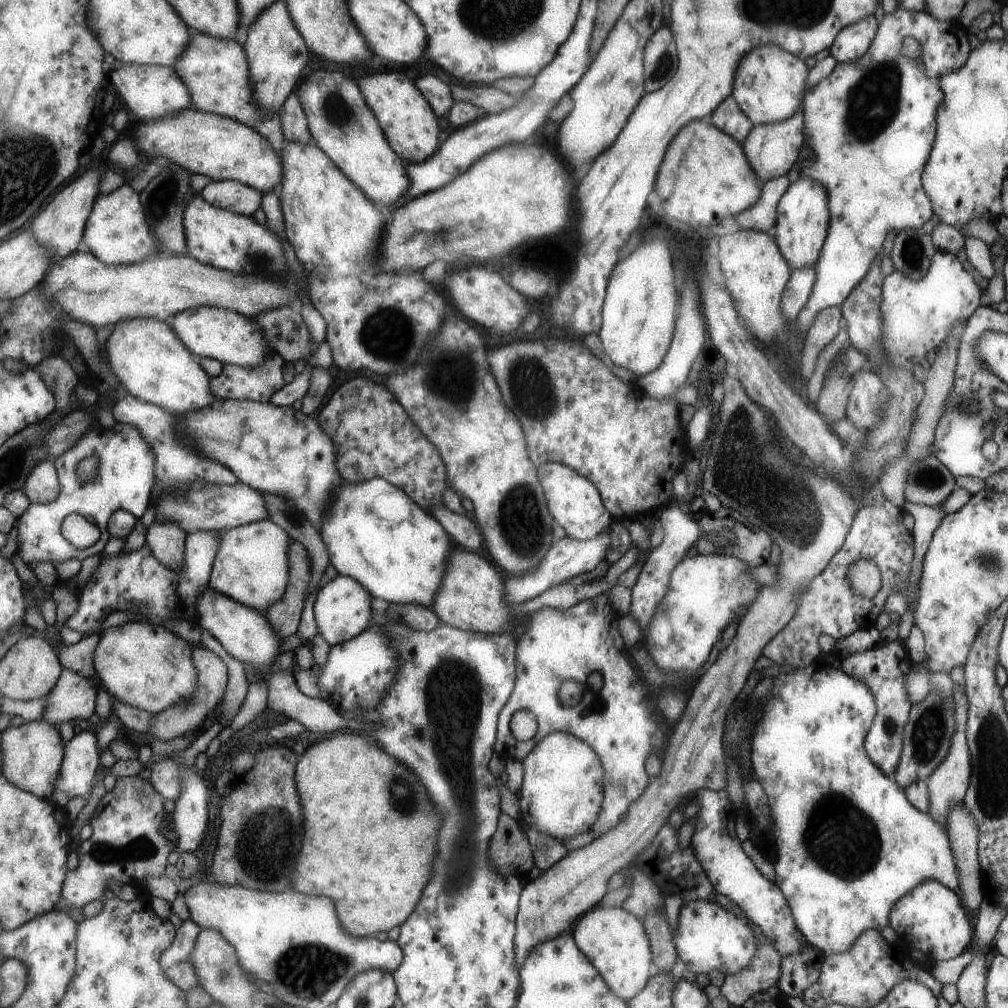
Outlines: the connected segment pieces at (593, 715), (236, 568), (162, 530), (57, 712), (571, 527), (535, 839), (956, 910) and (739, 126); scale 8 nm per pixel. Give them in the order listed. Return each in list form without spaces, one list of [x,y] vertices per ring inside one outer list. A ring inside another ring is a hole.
[[[605,594],[581,600],[569,608],[539,608],[525,622],[523,634],[517,638],[515,656],[516,681],[497,718],[497,744],[493,750],[503,760],[521,761],[535,742],[547,734],[565,732],[583,740],[600,758],[603,770],[601,786],[604,801],[601,802],[596,822],[587,830],[592,832],[593,840],[601,838],[627,816],[625,809],[643,794],[650,780],[645,773],[645,758],[651,752],[657,754],[663,744],[663,730],[661,724],[653,720],[653,706],[647,688],[639,676],[635,676],[623,654],[617,614]],[[592,672],[597,672],[603,681],[597,692],[587,685],[587,677]],[[565,680],[573,680],[583,688],[583,694],[575,706],[565,706],[557,698],[557,690]],[[521,708],[535,714],[537,732],[530,740],[516,742],[509,732],[509,718]]]
[[[271,520],[253,522],[247,526],[234,527],[217,531],[219,534],[219,550],[215,556],[212,571],[210,589],[218,594],[223,594],[233,600],[241,602],[241,605],[249,606],[253,610],[266,612],[269,606],[279,602],[289,586],[289,552],[293,539],[279,524]]]
[[[155,519],[146,531],[146,544],[159,562],[180,572],[185,562],[185,537],[177,524]]]
[[[64,668],[60,682],[49,694],[44,720],[59,727],[65,722],[91,718],[97,706],[97,691],[103,688],[99,672],[96,673],[97,676],[91,678]]]
[[[544,462],[536,470],[547,499],[549,514],[563,528],[567,537],[584,541],[607,530],[611,515],[604,507],[603,499],[599,498],[600,493],[594,483],[571,467],[565,466],[565,463]]]
[[[528,825],[526,829],[523,829],[523,832],[531,846],[534,866],[541,872],[553,866],[566,854],[564,844],[555,840],[553,836],[539,832],[539,830],[535,830]]]
[[[925,880],[893,902],[892,910],[888,913],[888,925],[911,947],[937,963],[964,956],[972,941],[969,917],[957,893],[937,880]]]
[[[731,96],[726,97],[710,116],[714,127],[725,131],[738,143],[748,136],[754,126]]]

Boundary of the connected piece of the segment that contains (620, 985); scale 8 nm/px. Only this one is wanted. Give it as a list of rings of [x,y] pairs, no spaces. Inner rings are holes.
[[[620,907],[590,909],[575,922],[572,939],[599,972],[609,992],[621,1000],[628,1001],[636,997],[651,977],[652,950],[649,950],[649,939],[642,921],[629,911]]]

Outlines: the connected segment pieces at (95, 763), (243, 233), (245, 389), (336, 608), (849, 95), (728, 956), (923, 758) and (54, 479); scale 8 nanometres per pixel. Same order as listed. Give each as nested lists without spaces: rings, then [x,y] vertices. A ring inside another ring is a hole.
[[[81,731],[65,746],[65,759],[57,789],[70,798],[89,797],[93,792],[93,780],[101,765],[97,750],[97,733]]]
[[[200,193],[191,196],[185,206],[185,229],[187,232],[188,255],[205,265],[235,274],[257,274],[269,280],[287,278],[291,273],[283,256],[279,234],[269,224],[259,224],[253,216],[236,214],[231,210],[215,207]]]
[[[276,351],[265,358],[263,364],[255,366],[255,368],[243,368],[235,364],[224,364],[225,368],[219,377],[212,378],[213,394],[221,399],[235,399],[257,401],[263,403],[271,403],[273,394],[277,394],[285,385],[285,376],[283,376],[283,368],[286,361],[281,354]]]
[[[338,575],[325,582],[313,600],[312,612],[316,623],[317,634],[327,644],[335,646],[364,633],[371,625],[374,598],[365,588],[351,578]]]
[[[898,6],[892,13],[883,14],[881,23],[878,25],[876,31],[876,37],[873,38],[872,45],[868,47],[868,50],[865,50],[865,53],[860,58],[857,58],[857,61],[838,63],[833,72],[831,72],[825,80],[821,80],[816,88],[810,91],[806,96],[803,107],[802,135],[804,138],[804,146],[811,148],[814,158],[813,160],[805,159],[802,162],[799,169],[799,177],[811,179],[824,187],[825,192],[828,194],[828,211],[830,215],[828,236],[824,238],[823,248],[820,250],[820,256],[814,265],[814,269],[816,270],[816,282],[812,286],[812,292],[809,293],[808,300],[805,301],[805,310],[801,310],[801,314],[797,313],[797,322],[793,322],[792,328],[794,328],[794,324],[797,324],[797,328],[799,328],[801,334],[805,334],[812,326],[812,322],[817,316],[815,312],[819,314],[821,309],[839,307],[843,304],[848,294],[863,280],[873,260],[881,253],[881,244],[883,244],[883,240],[885,240],[885,236],[887,236],[889,230],[899,233],[900,230],[903,229],[919,229],[935,214],[935,212],[932,211],[932,200],[929,199],[927,192],[924,190],[924,184],[921,183],[921,176],[924,173],[925,162],[928,161],[929,154],[932,152],[933,140],[935,140],[936,137],[936,108],[944,99],[943,91],[940,89],[937,80],[939,80],[941,74],[955,70],[955,68],[960,66],[961,62],[967,60],[967,54],[970,50],[967,34],[966,28],[963,27],[958,20],[936,20],[935,18],[931,18],[931,14],[926,14],[924,11],[915,12],[903,10],[902,7]],[[906,37],[910,37],[911,40],[915,40],[918,43],[921,53],[919,60],[905,58],[905,56],[900,53],[901,42]]]
[[[693,900],[682,904],[673,930],[672,944],[677,958],[685,964],[685,969],[695,974],[709,975],[711,970],[719,970],[723,975],[735,974],[745,968],[753,958],[757,946],[755,936],[743,918],[723,910],[715,902]]]
[[[936,688],[921,700],[912,704],[908,713],[908,722],[905,722],[904,733],[901,734],[900,761],[896,770],[893,770],[891,778],[900,787],[905,789],[915,780],[926,781],[933,770],[945,760],[951,746],[951,736],[955,734],[955,720],[953,720],[955,704],[948,697],[942,697],[942,693]]]
[[[55,458],[43,460],[33,468],[24,492],[32,502],[39,502],[39,504],[53,502],[59,498],[61,484]]]

